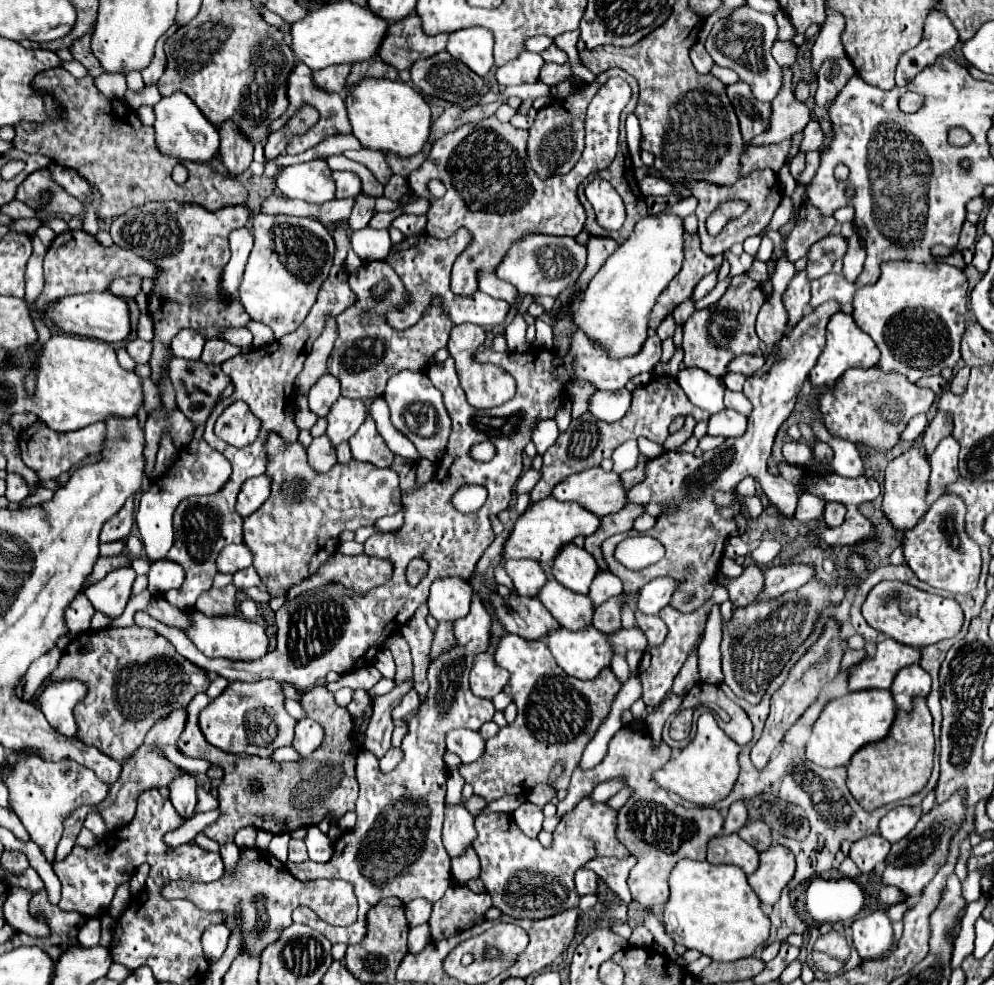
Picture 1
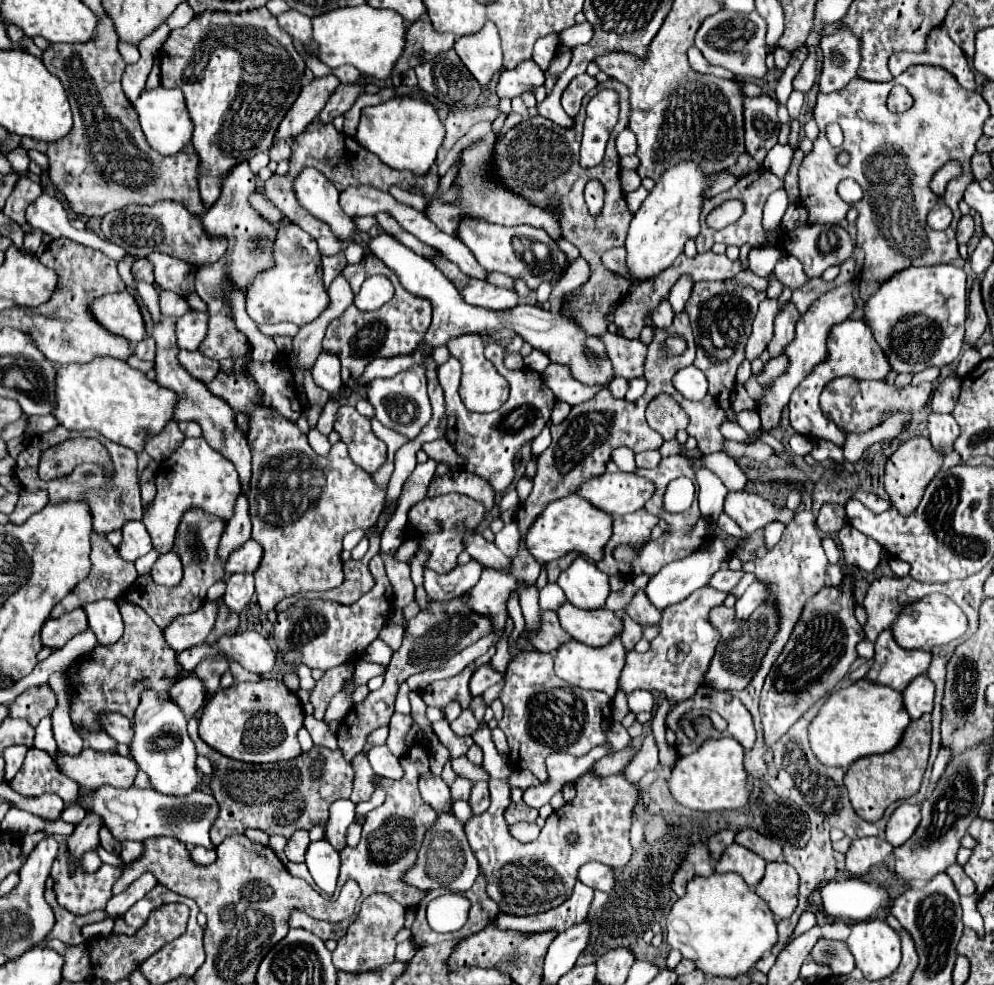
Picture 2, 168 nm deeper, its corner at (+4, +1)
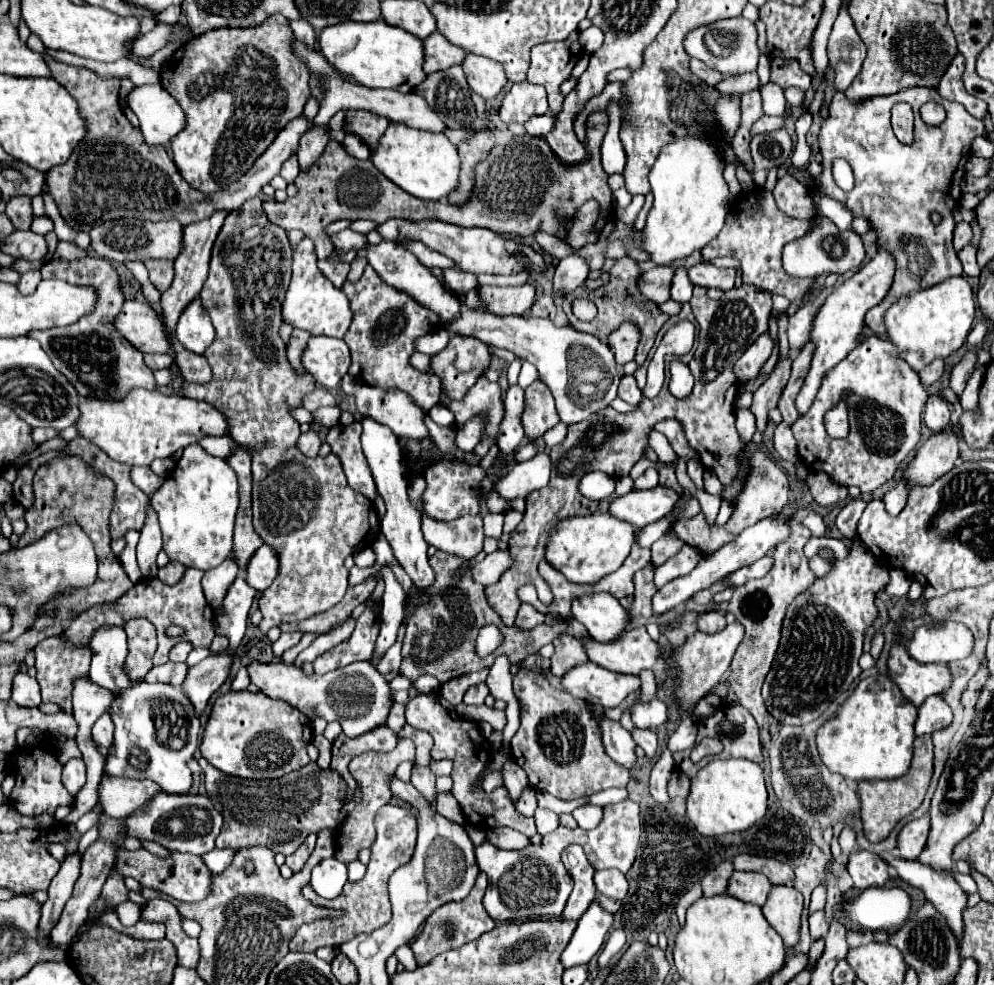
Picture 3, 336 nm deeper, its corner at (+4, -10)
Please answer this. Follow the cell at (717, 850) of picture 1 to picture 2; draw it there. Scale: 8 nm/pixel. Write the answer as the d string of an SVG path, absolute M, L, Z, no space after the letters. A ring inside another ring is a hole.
M732 843L732 845L728 845L724 849L722 857L716 861L714 871L716 873L730 873L730 871L734 871L734 873L742 875L742 879L750 887L756 887L758 881L764 877L764 867L766 867L766 861L762 857L758 857L750 849L744 849L738 843Z

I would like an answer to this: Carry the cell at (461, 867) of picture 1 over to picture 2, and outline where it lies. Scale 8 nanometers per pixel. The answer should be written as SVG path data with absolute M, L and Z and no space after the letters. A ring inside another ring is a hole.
M484 781L474 783L472 793L470 793L470 799L468 799L468 805L470 805L470 809L472 809L472 817L474 817L474 815L480 815L480 813L484 813L484 811L488 809L488 805L490 805L488 783L484 783Z

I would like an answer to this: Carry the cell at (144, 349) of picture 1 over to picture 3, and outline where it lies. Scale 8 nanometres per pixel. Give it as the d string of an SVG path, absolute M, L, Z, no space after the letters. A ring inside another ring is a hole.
M146 354L144 360L146 360L146 364L148 364L152 370L170 368L170 366L174 364L174 356L170 356L170 354Z

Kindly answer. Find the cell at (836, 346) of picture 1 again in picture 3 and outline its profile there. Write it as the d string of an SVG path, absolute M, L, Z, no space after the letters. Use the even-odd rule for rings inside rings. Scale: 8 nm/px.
M870 336L838 362L822 378L820 390L810 410L792 426L798 442L798 456L812 472L826 472L840 486L858 486L862 494L870 494L884 486L906 456L920 440L922 408L926 402L926 388L900 356L890 340ZM850 392L846 404L850 408L850 432L846 438L832 438L824 428L824 414L834 408L842 396Z

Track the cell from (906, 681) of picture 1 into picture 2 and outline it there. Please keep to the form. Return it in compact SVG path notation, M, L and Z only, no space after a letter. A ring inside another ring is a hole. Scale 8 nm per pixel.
M918 675L902 691L902 699L904 699L904 707L910 715L910 719L918 719L920 715L932 711L934 683L926 675Z

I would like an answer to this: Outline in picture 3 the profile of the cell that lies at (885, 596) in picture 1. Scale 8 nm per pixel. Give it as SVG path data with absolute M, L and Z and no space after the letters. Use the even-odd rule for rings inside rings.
M942 622L940 626L920 626L910 640L908 654L918 662L940 662L962 660L970 656L974 648L974 636L970 628L958 622Z

